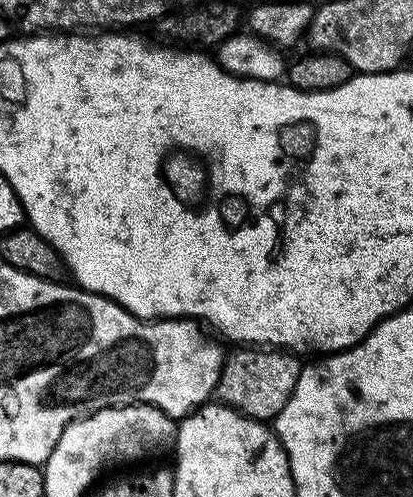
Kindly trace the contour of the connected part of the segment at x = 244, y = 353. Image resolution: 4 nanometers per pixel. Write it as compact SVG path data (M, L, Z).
M235 348L223 359L223 371L215 386L214 397L224 406L246 414L248 418L274 420L289 404L301 373L301 362L294 353L282 348Z

